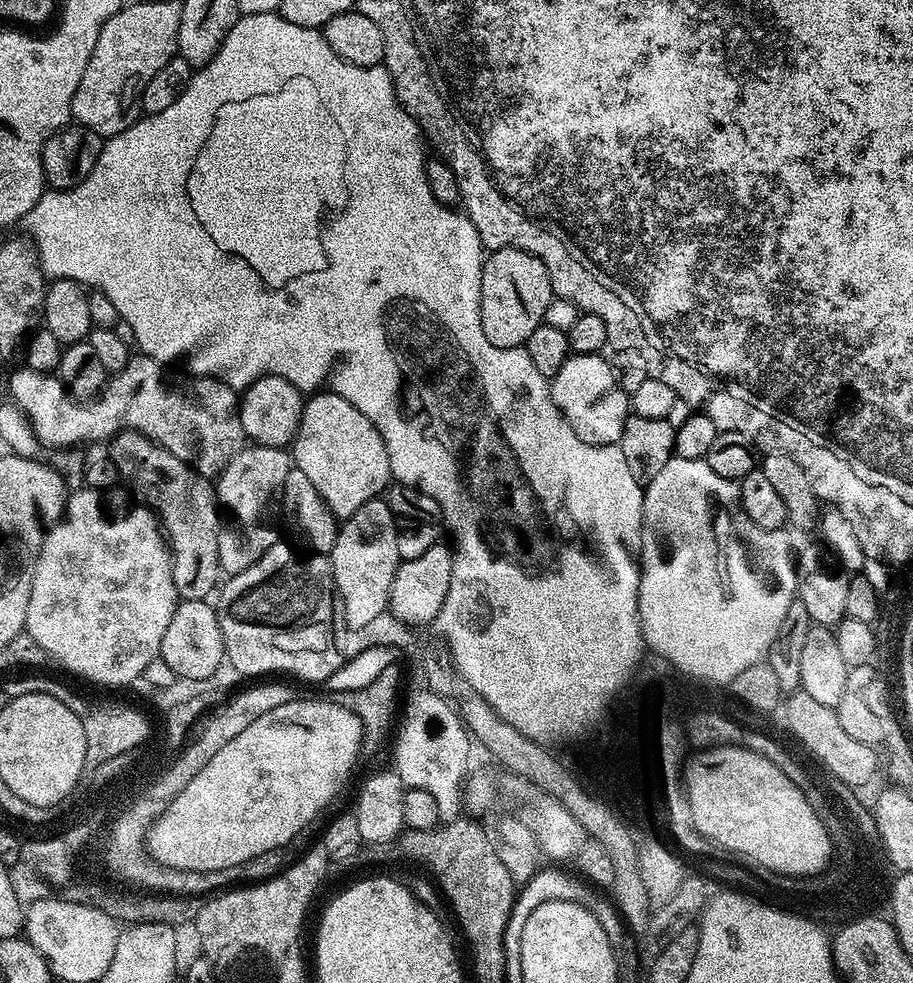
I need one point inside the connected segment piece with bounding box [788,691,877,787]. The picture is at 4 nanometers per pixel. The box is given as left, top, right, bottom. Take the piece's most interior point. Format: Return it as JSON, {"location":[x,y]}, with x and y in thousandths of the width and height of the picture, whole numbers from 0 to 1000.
{"location":[896,740]}

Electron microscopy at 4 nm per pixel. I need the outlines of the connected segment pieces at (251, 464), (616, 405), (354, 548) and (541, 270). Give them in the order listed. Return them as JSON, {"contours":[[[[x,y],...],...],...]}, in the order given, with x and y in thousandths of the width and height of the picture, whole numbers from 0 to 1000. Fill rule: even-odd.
{"contours":[[[[276,452],[264,456],[242,478],[234,492],[237,512],[243,522],[239,543],[242,583],[255,586],[271,580],[308,548],[309,533],[304,528],[309,517],[307,504],[313,482],[318,482],[321,474],[322,469],[312,457]]],[[[627,360],[622,367],[611,376],[609,383],[604,384],[602,394],[605,404],[618,427],[627,434],[627,439],[637,446],[637,450],[646,450],[651,454],[678,452],[681,446],[681,433],[686,433],[690,422],[690,403],[682,393],[675,388],[675,376],[669,369],[657,360]]],[[[424,508],[401,511],[401,515],[388,519],[388,523],[371,534],[361,569],[370,619],[382,640],[393,641],[425,622],[427,595],[439,569],[436,564],[436,526],[427,519]]],[[[566,252],[542,253],[531,263],[526,292],[526,335],[532,348],[547,354],[571,353],[581,344],[581,340],[585,340],[585,336],[589,336],[589,332],[596,329],[598,311],[602,311],[606,303],[605,284],[589,261]]]]}

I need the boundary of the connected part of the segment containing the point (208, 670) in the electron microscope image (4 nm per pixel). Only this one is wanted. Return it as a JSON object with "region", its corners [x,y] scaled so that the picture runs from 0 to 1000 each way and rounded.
{"region":[[[197,610],[191,621],[191,629],[186,629],[186,637],[182,637],[182,645],[177,648],[174,670],[191,682],[191,686],[200,692],[228,692],[246,674],[245,654],[243,653],[243,637],[239,637],[239,625],[228,610]]]}

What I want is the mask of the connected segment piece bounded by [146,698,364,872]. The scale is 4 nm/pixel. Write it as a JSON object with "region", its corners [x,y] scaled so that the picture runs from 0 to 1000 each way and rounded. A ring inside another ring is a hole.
{"region":[[[321,710],[318,714],[313,714],[313,718],[300,718],[300,722],[296,722],[296,726],[287,726],[287,730],[274,734],[274,739],[269,739],[269,743],[265,743],[265,747],[261,747],[261,751],[248,755],[248,759],[243,759],[243,763],[239,763],[239,767],[234,767],[234,771],[230,771],[230,775],[226,775],[226,779],[221,779],[221,783],[217,783],[217,787],[212,787],[212,791],[188,813],[183,824],[174,827],[168,834],[160,858],[161,868],[165,874],[172,880],[184,885],[233,887],[252,881],[261,881],[265,877],[274,877],[274,873],[283,873],[283,869],[291,869],[301,863],[311,863],[323,850],[330,849],[334,845],[332,842],[367,812],[368,805],[376,800],[377,792],[384,787],[386,780],[390,775],[392,776],[394,760],[399,753],[399,739],[392,728],[383,721],[377,720],[367,711],[357,711],[361,712]]]}

